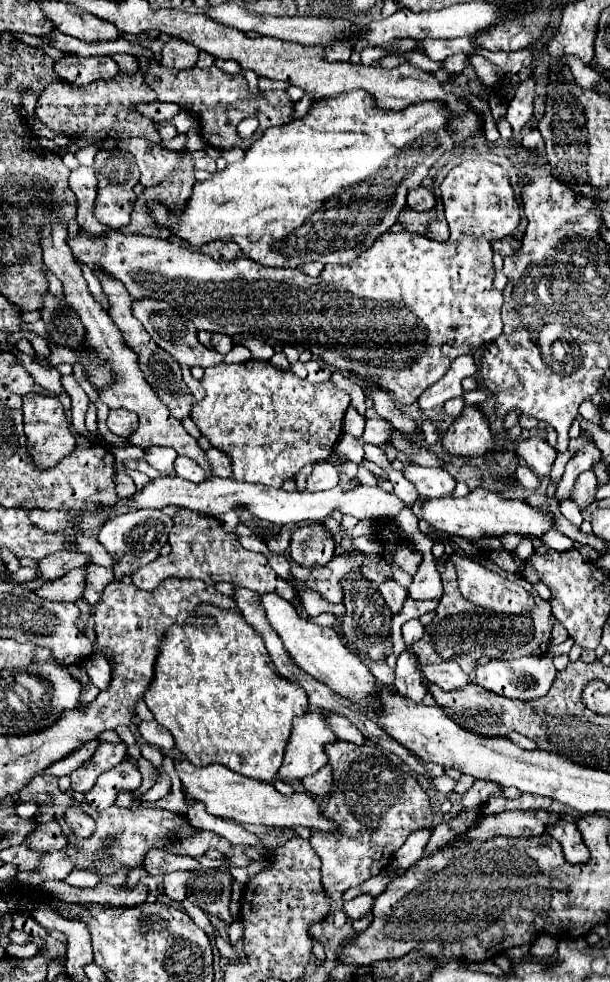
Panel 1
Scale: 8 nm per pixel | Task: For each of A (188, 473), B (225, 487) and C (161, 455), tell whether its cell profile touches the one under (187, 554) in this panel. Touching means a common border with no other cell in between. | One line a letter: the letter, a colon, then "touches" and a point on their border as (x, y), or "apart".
A: apart
B: touches (200, 513)
C: apart

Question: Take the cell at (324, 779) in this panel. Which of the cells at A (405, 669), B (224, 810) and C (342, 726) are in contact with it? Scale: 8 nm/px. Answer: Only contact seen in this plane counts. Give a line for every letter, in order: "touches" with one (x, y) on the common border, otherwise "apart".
A: apart
B: touches (311, 796)
C: apart

